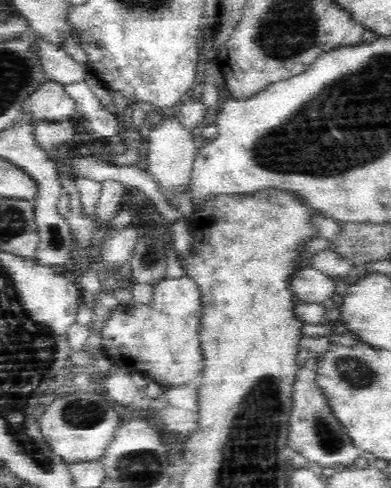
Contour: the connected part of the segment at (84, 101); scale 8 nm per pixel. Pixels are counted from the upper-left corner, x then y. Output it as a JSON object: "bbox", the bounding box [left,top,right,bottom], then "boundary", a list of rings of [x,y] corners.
{"bbox":[65,80,123,139],"boundary":[[[86,80],[81,83],[68,84],[65,89],[76,101],[78,115],[89,121],[91,129],[95,131],[96,139],[97,137],[107,139],[117,135],[117,133],[123,133],[123,124],[119,119],[120,115],[101,105]]]}

